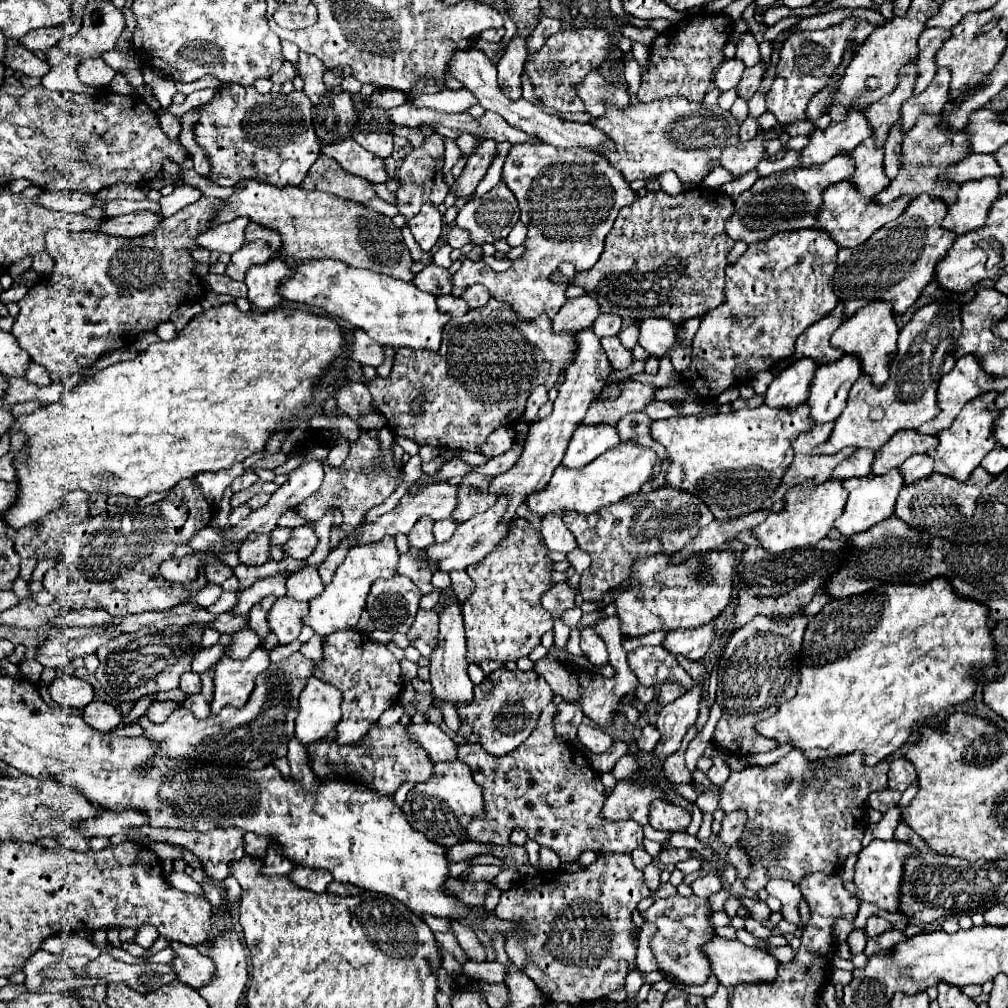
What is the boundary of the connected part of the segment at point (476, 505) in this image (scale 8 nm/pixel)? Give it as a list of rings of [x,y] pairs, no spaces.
[[[465,477],[461,479],[459,483],[459,497],[457,497],[457,509],[453,511],[451,519],[455,523],[463,523],[471,517],[475,517],[477,513],[483,513],[485,509],[493,507],[495,505],[495,497],[491,497],[489,493],[483,493],[483,495],[469,495],[469,491],[465,491]]]

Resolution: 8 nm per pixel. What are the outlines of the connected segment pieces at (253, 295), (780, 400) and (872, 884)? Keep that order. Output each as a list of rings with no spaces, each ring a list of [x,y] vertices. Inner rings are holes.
[[[271,259],[267,265],[255,265],[245,275],[245,285],[249,289],[247,299],[261,311],[277,307],[283,297],[279,297],[279,281],[291,275],[291,267],[285,261]]]
[[[795,361],[773,379],[765,393],[765,405],[775,409],[797,409],[807,401],[807,389],[815,373],[813,361]]]
[[[871,841],[869,847],[861,849],[859,859],[855,863],[853,883],[857,887],[857,897],[861,901],[875,903],[879,909],[895,913],[899,909],[899,885],[903,877],[903,859],[913,851],[897,841]]]

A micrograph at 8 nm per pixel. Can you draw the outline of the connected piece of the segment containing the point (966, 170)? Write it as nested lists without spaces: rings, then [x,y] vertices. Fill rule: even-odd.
[[[969,155],[963,161],[949,165],[945,171],[947,181],[965,183],[971,179],[983,179],[983,177],[999,177],[999,165],[995,165],[993,155]]]

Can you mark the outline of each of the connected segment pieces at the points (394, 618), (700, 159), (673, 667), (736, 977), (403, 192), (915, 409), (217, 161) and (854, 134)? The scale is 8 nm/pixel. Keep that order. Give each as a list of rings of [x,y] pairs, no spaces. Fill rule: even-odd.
[[[405,575],[379,579],[367,595],[367,611],[375,629],[405,633],[411,629],[419,608],[419,589]]]
[[[669,97],[651,103],[631,103],[623,109],[605,103],[605,115],[597,117],[593,125],[615,143],[615,149],[597,147],[589,151],[603,155],[623,173],[625,181],[651,179],[665,171],[675,171],[683,181],[703,181],[711,171],[711,161],[715,161],[727,145],[739,143],[741,123],[717,105]]]
[[[639,647],[629,653],[629,669],[635,673],[641,685],[651,687],[665,681],[677,681],[685,689],[693,687],[689,673],[661,647]]]
[[[715,935],[701,951],[711,961],[711,971],[725,987],[739,983],[771,981],[777,973],[777,959],[759,947],[747,947],[737,939],[729,941]]]
[[[433,133],[433,135],[425,137],[421,147],[415,147],[403,161],[403,165],[399,169],[399,179],[403,181],[403,185],[399,187],[399,193],[397,193],[397,209],[405,219],[415,217],[419,213],[421,205],[425,205],[425,203],[431,203],[435,207],[439,207],[443,203],[443,199],[447,195],[447,183],[443,179],[443,159],[445,159],[443,137],[439,133]]]
[[[951,301],[947,305],[931,303],[919,309],[913,319],[899,333],[899,349],[893,359],[891,375],[887,383],[875,387],[867,377],[859,377],[847,397],[847,407],[835,421],[831,437],[815,447],[813,455],[831,455],[841,451],[843,447],[867,447],[879,449],[883,447],[897,431],[917,429],[921,423],[929,421],[937,413],[935,389],[945,373],[955,367],[953,349],[959,339],[961,323],[959,323],[959,303]],[[879,409],[883,417],[879,419]]]
[[[229,85],[225,89],[217,89],[215,97],[199,109],[199,115],[199,121],[193,125],[193,135],[211,163],[209,179],[221,187],[233,187],[241,177],[255,177],[269,181],[271,185],[299,185],[321,151],[321,141],[315,137],[311,123],[311,101],[303,91],[283,93],[275,89],[261,95],[255,87]]]
[[[851,111],[843,123],[831,123],[827,129],[809,135],[807,147],[799,151],[799,165],[811,167],[815,163],[825,163],[839,153],[849,153],[867,137],[871,137],[871,129],[865,111]]]

